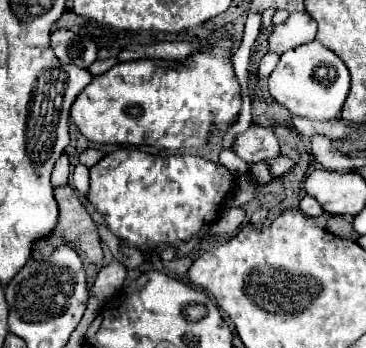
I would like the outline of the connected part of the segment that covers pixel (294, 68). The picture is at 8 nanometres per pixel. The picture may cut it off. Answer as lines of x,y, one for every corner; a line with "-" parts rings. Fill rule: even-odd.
311,41
281,55
275,71
269,75
269,91
291,115
329,121
341,115
341,107
349,93
349,69
331,49
323,47
323,43

